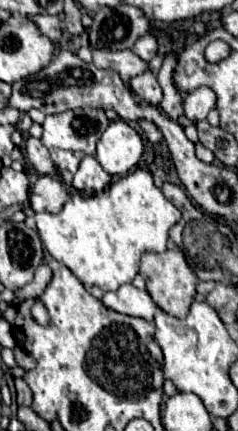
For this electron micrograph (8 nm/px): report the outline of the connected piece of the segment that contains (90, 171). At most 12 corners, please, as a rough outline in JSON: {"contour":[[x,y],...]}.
{"contour":[[92,155],[82,159],[72,187],[102,191],[112,177]]}

